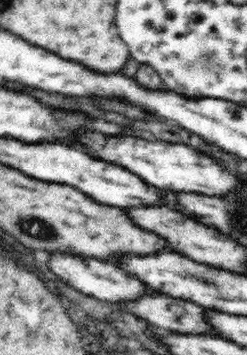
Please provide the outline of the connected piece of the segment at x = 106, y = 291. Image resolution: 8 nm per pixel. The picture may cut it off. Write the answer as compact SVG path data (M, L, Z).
M54 252L48 258L48 268L56 276L60 276L60 280L68 282L78 292L82 292L82 294L93 298L94 301L105 303L105 305L133 301L141 297L144 293L151 292L144 286L143 282L140 282L135 276L124 272L124 269L120 268L116 263L107 263L94 257L74 256L72 254L62 254L62 252L58 252L58 256L56 256L56 252Z

